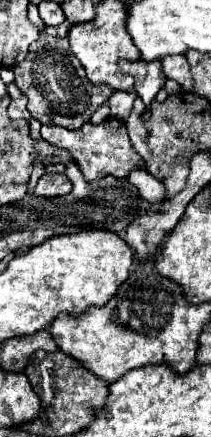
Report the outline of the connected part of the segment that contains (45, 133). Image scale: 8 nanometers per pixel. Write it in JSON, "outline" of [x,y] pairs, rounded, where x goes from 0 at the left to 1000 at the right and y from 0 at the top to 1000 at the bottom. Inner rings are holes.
{"outline":[[[517,268],[469,286],[412,281],[384,295],[299,295],[299,291],[270,291],[270,286],[204,286],[194,291],[194,314],[223,318],[232,327],[251,327],[251,332],[327,341],[327,350],[355,359],[365,382],[384,387],[384,396],[403,400],[412,414],[450,414],[450,410],[507,405],[507,400],[583,410],[640,382],[687,387],[678,364],[621,336],[592,281],[573,272],[545,272],[545,268]]]}

